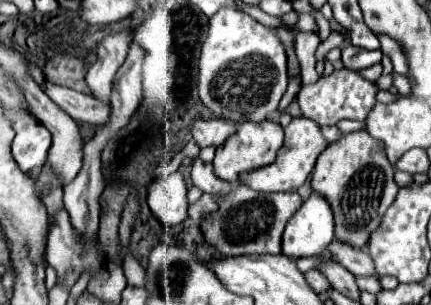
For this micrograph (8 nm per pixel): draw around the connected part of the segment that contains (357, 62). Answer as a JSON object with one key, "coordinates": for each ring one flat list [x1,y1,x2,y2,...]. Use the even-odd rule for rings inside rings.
{"coordinates":[[346,45,342,51,344,69,350,69,350,71,368,69,374,63,378,63,380,59,382,59,380,51,364,51,364,49,356,49,354,45]]}

